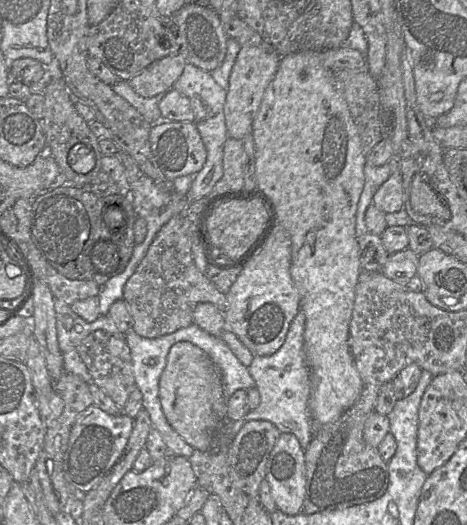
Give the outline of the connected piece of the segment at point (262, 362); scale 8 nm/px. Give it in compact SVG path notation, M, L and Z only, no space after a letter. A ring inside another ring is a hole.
M300 310L291 322L285 341L278 351L270 356L254 356L248 371L255 382L261 401L255 410L244 416L244 424L253 420L268 421L280 433L294 435L303 450L308 447L314 436L314 425L309 410L309 369L304 354L305 323L305 314Z

